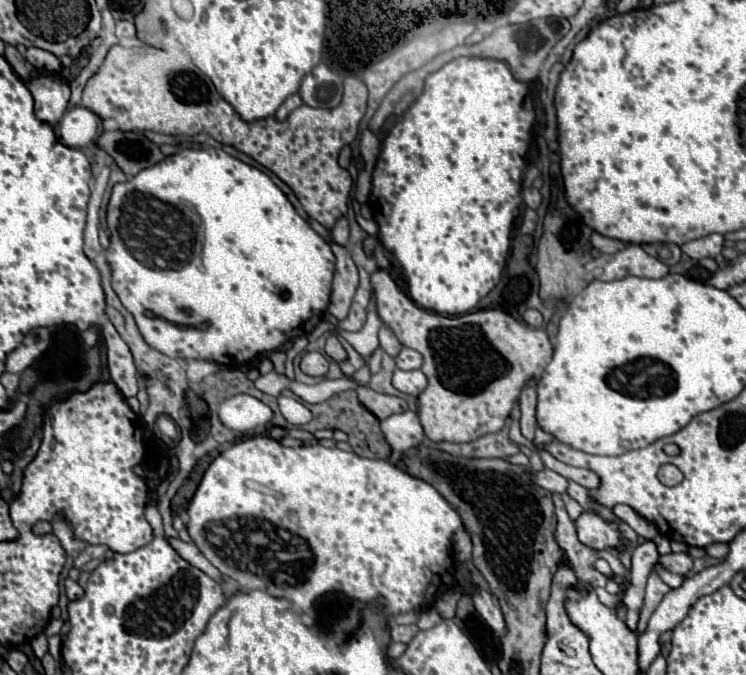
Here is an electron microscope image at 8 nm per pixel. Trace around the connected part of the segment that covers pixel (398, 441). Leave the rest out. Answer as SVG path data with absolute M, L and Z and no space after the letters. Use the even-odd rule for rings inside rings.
M411 410L393 414L385 420L381 420L381 430L383 430L387 442L393 446L395 454L421 444L421 440L425 438L421 420L419 420L417 412L411 412Z

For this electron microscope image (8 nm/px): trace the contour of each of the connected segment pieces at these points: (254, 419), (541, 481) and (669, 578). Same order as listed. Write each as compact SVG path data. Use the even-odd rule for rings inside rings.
M235 394L231 398L225 398L219 406L219 420L227 428L237 432L263 426L271 422L271 418L273 418L271 408L249 394Z
M541 470L539 474L533 474L533 480L541 486L541 488L545 488L545 490L549 490L549 492L557 492L557 494L565 494L567 492L567 480L561 476L561 474L557 474L557 472L553 472L553 470Z
M657 564L657 566L655 566L655 572L657 572L657 574L661 576L661 580L663 580L665 584L669 584L669 586L679 586L679 584L683 582L683 578L681 578L679 574L665 570L661 564Z

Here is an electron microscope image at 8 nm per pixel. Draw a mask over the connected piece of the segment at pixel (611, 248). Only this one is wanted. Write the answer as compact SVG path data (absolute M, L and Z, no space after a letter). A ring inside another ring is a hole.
M593 232L591 236L591 244L601 250L601 252L607 252L607 254L613 254L617 250L623 250L627 246L627 242L621 242L621 240L613 240L613 238L607 238L607 236L601 236L599 232Z

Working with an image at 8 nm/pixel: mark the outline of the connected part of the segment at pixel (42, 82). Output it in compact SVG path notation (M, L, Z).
M51 74L51 78L33 78L27 82L27 88L35 98L35 116L47 124L59 122L69 104L69 86L59 76Z

